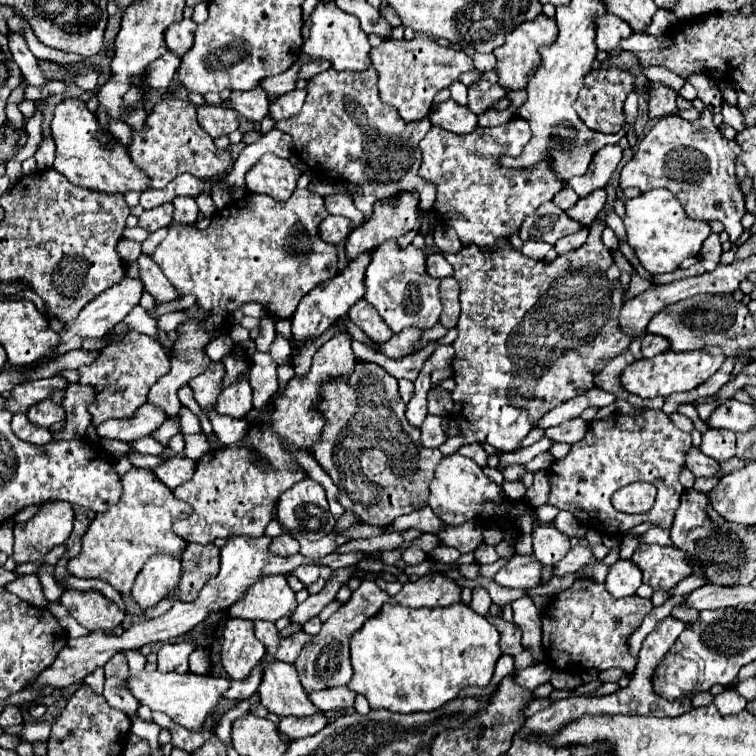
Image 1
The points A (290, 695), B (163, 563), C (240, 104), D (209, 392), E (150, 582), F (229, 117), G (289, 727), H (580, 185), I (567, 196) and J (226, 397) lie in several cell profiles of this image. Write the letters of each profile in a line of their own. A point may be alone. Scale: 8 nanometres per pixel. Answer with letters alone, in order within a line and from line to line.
A
B E
C
D
F
G
H
I
J

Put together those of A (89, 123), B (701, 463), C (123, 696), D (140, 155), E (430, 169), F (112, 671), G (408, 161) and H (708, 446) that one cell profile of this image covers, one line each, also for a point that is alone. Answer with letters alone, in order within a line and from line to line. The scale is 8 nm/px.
A
B
C F
D
E
G
H

